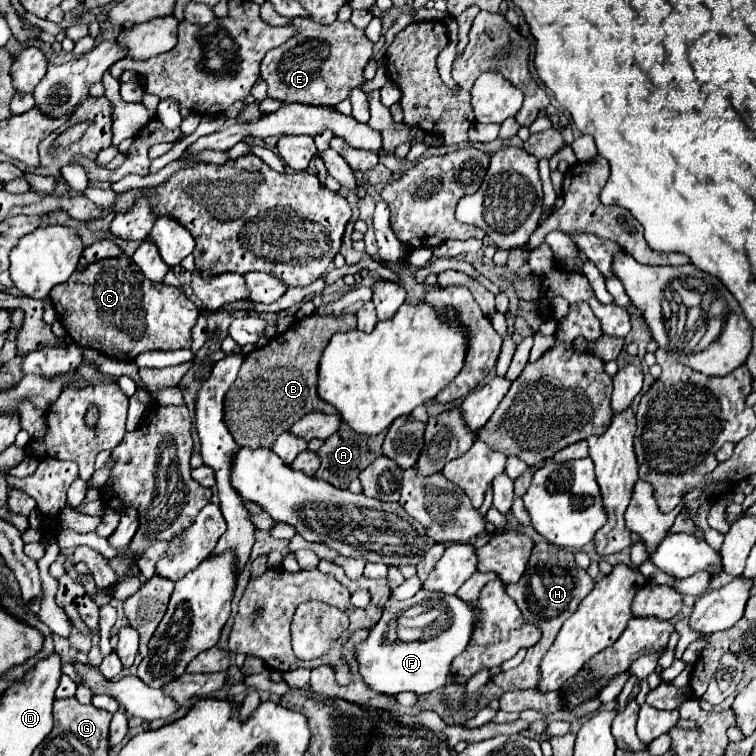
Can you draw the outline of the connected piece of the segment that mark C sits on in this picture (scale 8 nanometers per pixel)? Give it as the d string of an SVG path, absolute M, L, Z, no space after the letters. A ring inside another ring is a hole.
M125 256L93 262L91 266L87 266L87 270L75 272L65 286L55 286L49 296L63 328L77 346L93 348L105 356L119 360L133 360L137 354L147 350L191 348L191 330L199 316L199 308L181 292L181 288L145 278L141 268Z

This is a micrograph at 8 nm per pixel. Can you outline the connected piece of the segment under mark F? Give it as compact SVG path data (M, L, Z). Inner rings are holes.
M421 588L413 598L403 602L391 602L385 606L381 620L373 626L369 638L359 644L357 648L357 660L359 660L359 672L367 686L381 694L399 694L399 692L415 692L419 696L429 694L433 690L439 690L447 684L447 678L451 674L451 662L455 656L459 656L465 646L469 644L473 630L479 622L481 610L473 606L473 602L461 600L459 596L449 596L441 592L429 592ZM421 612L435 612L435 620L427 624L433 634L431 638L419 638L413 642L403 642L401 636L395 640L389 640L389 628L391 622L397 624L401 616L417 616Z

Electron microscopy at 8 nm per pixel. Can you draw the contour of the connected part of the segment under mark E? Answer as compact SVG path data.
M293 18L291 28L297 34L287 42L283 42L281 46L269 50L261 62L261 78L267 82L271 98L277 98L287 104L301 102L301 104L313 104L313 106L335 106L337 102L349 96L349 90L353 86L359 86L365 80L363 68L371 58L371 50L373 50L373 42L365 36L365 30L355 28L349 20L347 22L335 20L329 26L321 26L317 22L309 22L309 18Z

